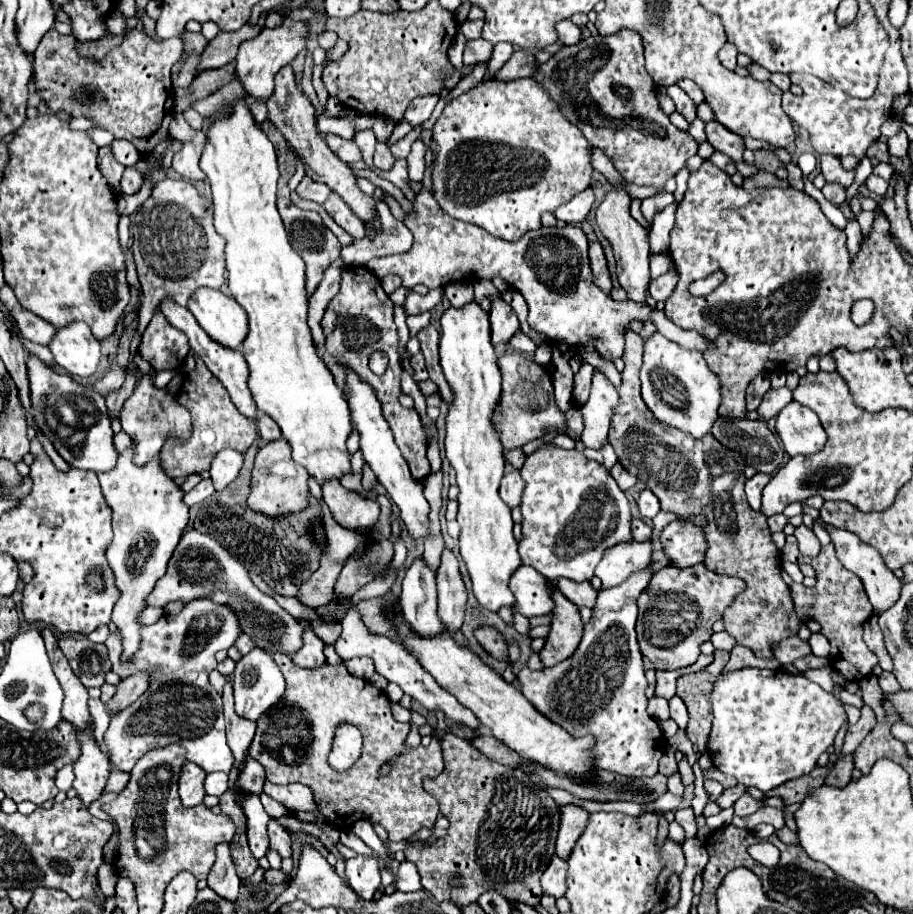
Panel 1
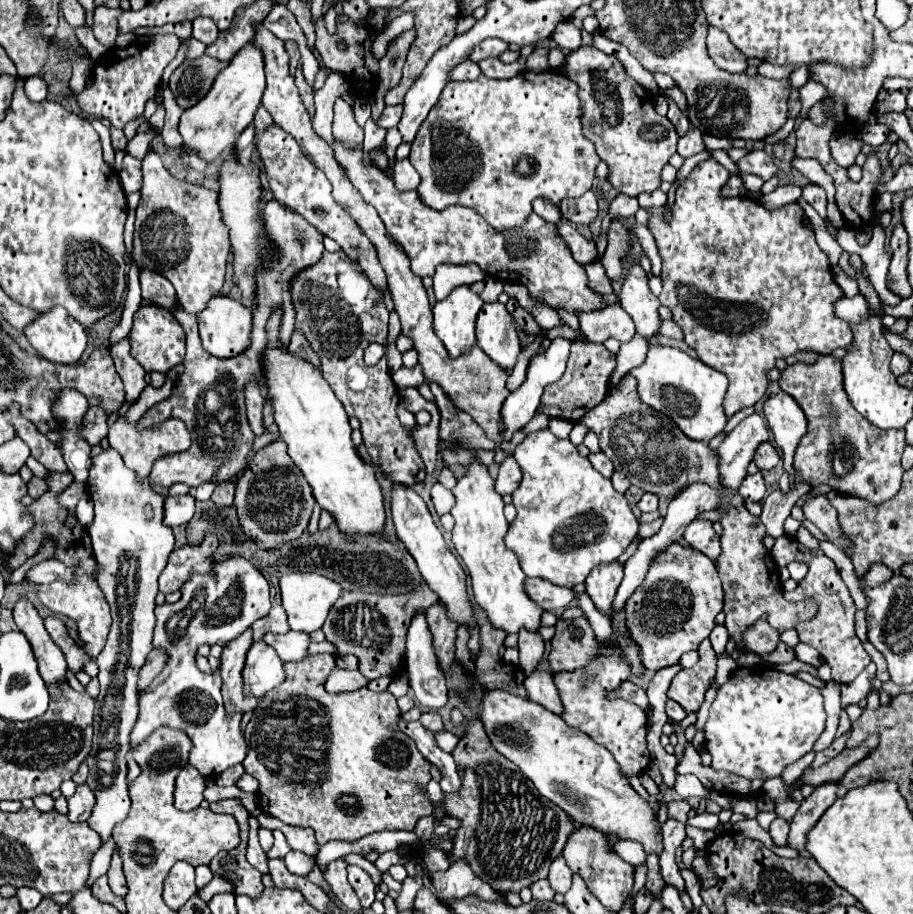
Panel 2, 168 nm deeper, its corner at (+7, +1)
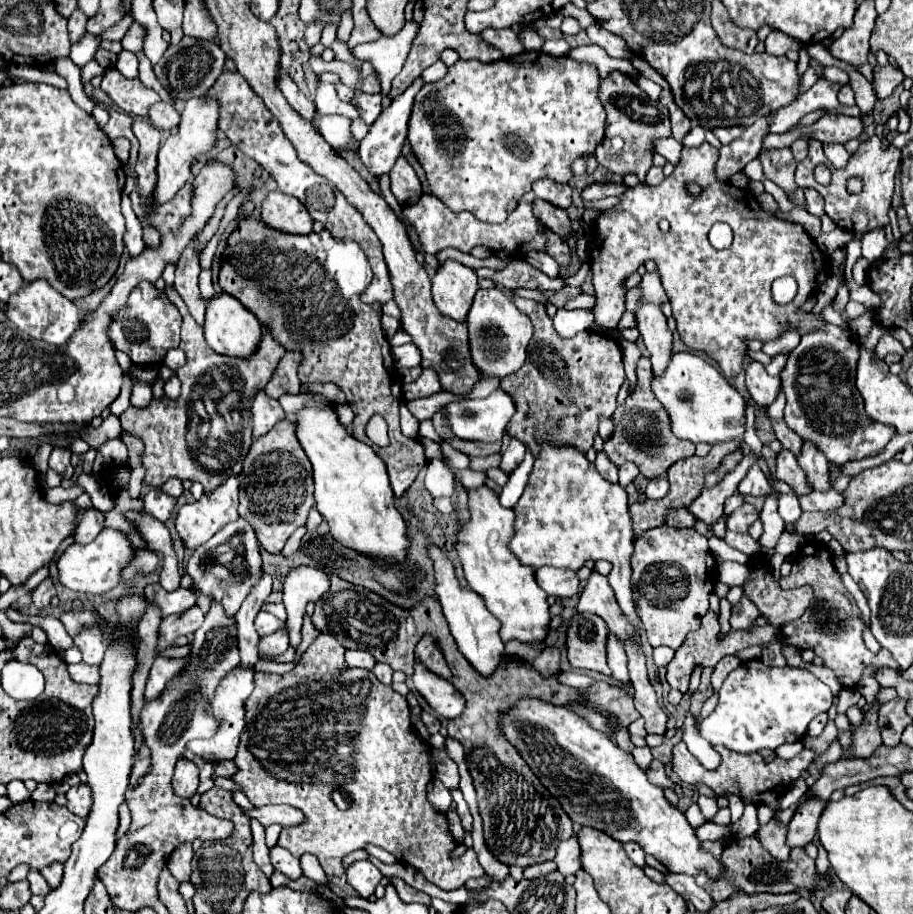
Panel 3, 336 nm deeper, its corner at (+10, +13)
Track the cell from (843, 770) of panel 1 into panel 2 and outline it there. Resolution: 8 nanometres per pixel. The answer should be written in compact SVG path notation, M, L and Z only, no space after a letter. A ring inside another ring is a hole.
M827 782L815 788L811 796L807 796L797 814L791 820L791 832L789 832L789 844L793 850L805 850L805 838L809 830L819 822L821 814L837 800L837 782Z

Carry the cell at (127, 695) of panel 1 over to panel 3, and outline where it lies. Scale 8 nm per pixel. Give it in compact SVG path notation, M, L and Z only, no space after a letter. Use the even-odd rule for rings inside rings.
M194 606L194 610L184 612L182 616L164 618L158 628L158 652L172 648L176 638L180 636L192 636L202 626L202 622L204 622L204 614L198 606Z

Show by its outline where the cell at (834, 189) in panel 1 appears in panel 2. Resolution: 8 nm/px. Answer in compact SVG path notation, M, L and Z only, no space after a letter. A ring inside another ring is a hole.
M815 184L805 186L801 198L803 198L807 204L811 204L821 218L827 216L827 196L825 196L825 190L823 190L821 186L815 186Z

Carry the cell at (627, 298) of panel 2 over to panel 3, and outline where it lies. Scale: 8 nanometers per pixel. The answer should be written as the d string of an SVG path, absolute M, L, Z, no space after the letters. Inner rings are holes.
M642 302L634 316L644 344L650 352L652 370L660 374L662 368L666 368L666 362L672 354L672 332L666 326L666 316L662 314L660 306L652 302Z

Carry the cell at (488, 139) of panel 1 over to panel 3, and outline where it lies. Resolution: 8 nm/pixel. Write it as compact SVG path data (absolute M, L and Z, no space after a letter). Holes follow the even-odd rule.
M522 52L514 58L502 58L498 62L474 62L474 60L458 60L454 66L448 68L448 74L432 84L424 84L422 90L416 94L414 98L414 110L410 116L410 132L408 132L408 142L414 150L414 156L418 158L420 168L424 170L424 188L426 192L434 194L436 198L440 198L446 206L450 206L450 210L460 212L460 210L468 210L472 212L476 218L484 220L484 222L504 222L510 208L514 208L518 204L518 198L522 198L522 194L530 192L532 182L540 180L540 178L550 178L554 182L560 184L568 184L574 176L572 172L572 162L584 154L594 152L596 144L602 140L604 136L604 118L606 112L602 108L602 102L598 98L598 70L592 64L586 62L576 62L572 58L554 58L548 56L544 52Z

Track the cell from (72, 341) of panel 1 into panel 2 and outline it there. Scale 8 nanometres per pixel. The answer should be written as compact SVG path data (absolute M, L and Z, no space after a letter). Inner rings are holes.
M63 306L39 314L23 334L39 356L57 364L75 364L87 346L85 328Z

